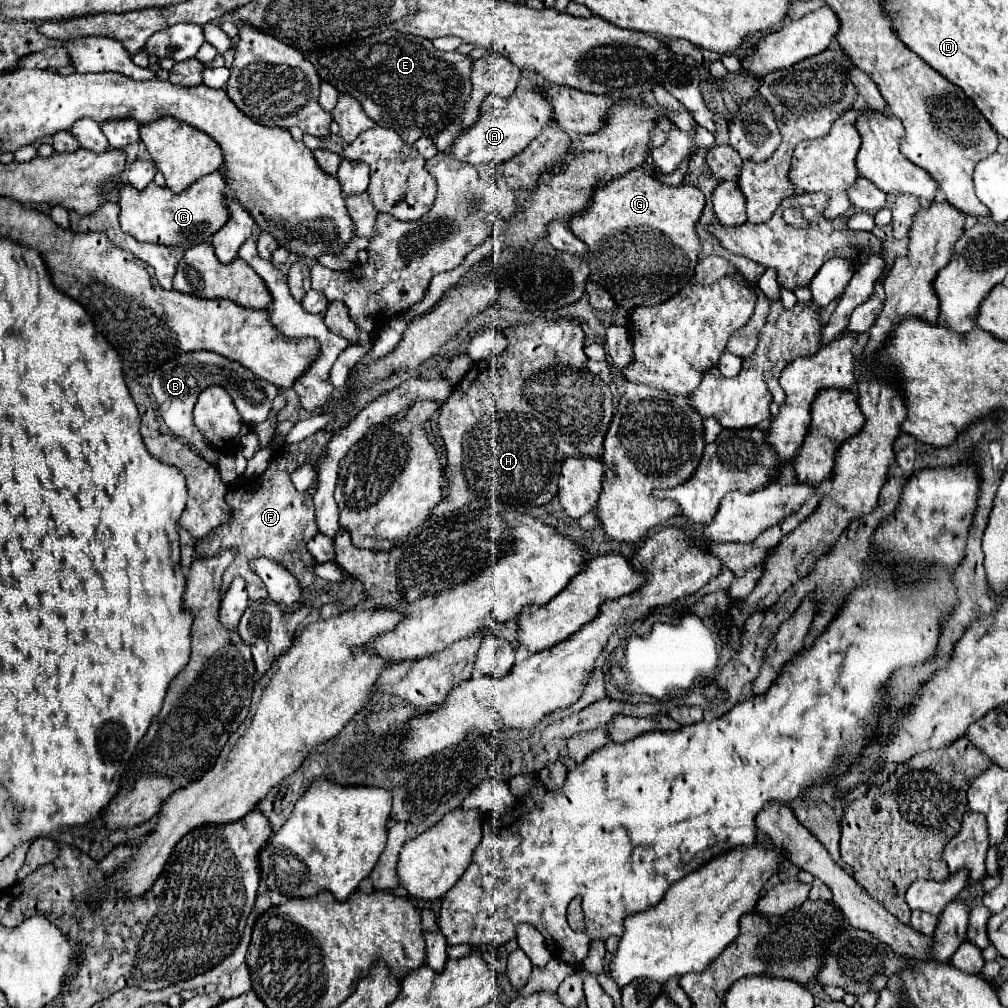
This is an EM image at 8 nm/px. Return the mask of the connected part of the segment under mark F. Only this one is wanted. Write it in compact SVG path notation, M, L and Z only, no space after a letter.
M317 431L315 435L311 435L299 443L285 445L273 457L273 461L269 463L267 471L261 477L241 481L239 485L231 485L227 489L225 499L233 511L231 519L227 523L223 523L221 527L217 527L215 531L211 531L207 537L197 539L197 547L195 547L195 553L199 557L215 555L215 551L225 549L225 547L237 547L239 549L239 555L235 557L235 561L229 565L229 569L223 575L223 591L229 587L233 577L239 575L247 581L247 591L249 591L251 601L267 599L265 585L261 583L257 573L249 567L249 563L259 559L259 557L269 557L269 559L287 568L293 573L293 577L299 581L299 585L303 589L313 583L313 579L315 579L315 575L311 571L313 559L307 551L309 539L315 537L319 531L317 523L315 523L313 495L301 495L293 487L289 475L297 469L297 463L303 463L305 459L313 459L313 465L317 465L317 459L323 453L325 445L329 443L331 435L333 433Z

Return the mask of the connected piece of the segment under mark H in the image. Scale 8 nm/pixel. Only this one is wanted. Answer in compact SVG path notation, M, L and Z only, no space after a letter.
M529 323L529 325L515 325L515 327L507 327L505 329L505 337L509 341L507 349L489 359L489 363L473 363L471 369L467 371L467 375L457 383L457 387L453 389L451 397L443 403L441 407L441 415L439 415L439 429L441 429L441 437L445 443L447 453L447 467L445 467L445 475L447 475L447 487L443 489L443 501L433 509L433 515L443 517L443 515L451 515L451 513L459 513L459 511L473 511L473 509L481 509L491 507L495 503L513 507L513 509L525 509L525 507L541 507L547 505L555 495L557 495L557 477L561 471L561 465L567 457L573 455L585 455L585 457L593 457L593 459L601 459L603 455L603 439L607 433L607 427L611 423L613 417L613 397L609 387L597 379L589 369L587 369L587 355L583 353L583 329L579 323Z

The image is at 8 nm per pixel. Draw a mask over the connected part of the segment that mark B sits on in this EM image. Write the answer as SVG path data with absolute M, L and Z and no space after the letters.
M189 351L189 353L181 353L173 359L167 359L155 373L151 379L151 389L153 395L159 403L159 411L161 417L165 421L165 425L173 431L173 435L187 439L187 443L191 443L193 447L197 447L197 451L211 463L217 461L217 453L211 453L211 445L199 435L199 429L193 425L193 407L197 401L197 395L209 387L209 385L223 385L235 407L239 409L243 421L249 427L255 427L259 423L263 423L269 413L271 413L271 405L273 405L273 397L277 395L277 387L267 383L265 379L253 375L249 369L245 369L243 365L225 359L219 353L213 351Z

